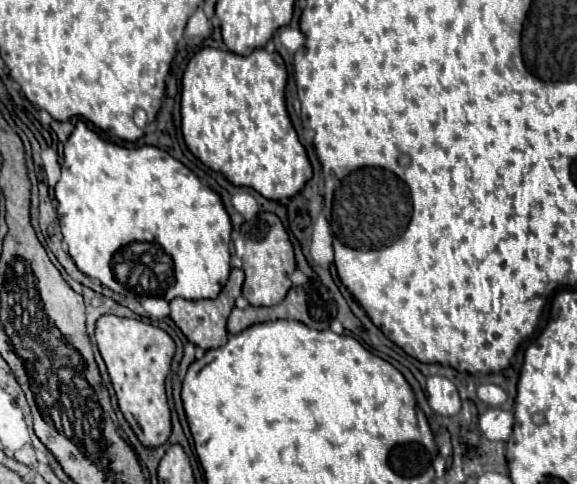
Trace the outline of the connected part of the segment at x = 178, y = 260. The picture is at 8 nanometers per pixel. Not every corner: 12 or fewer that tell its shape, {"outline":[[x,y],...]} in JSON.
{"outline":[[79,121],[55,185],[79,271],[215,299],[231,221],[159,147]]}

